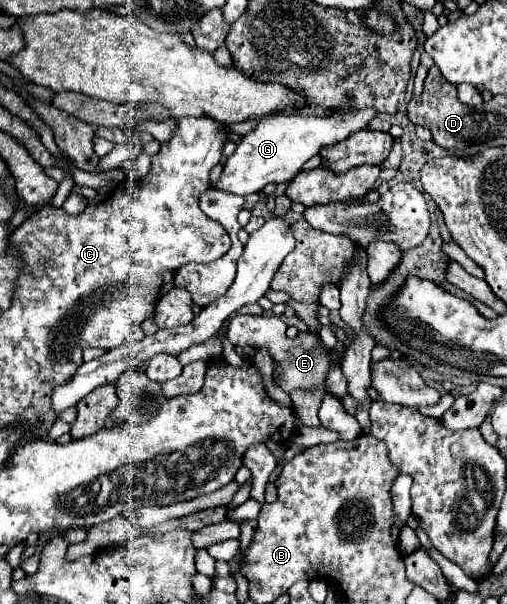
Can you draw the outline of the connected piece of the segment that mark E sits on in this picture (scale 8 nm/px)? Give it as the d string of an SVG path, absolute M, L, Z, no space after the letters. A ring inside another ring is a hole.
M235 315L231 321L229 321L229 327L227 327L227 339L233 343L233 345L239 345L239 347L265 347L269 349L271 357L277 361L277 379L275 383L285 389L285 391L291 391L295 387L299 389L315 389L319 385L319 381L325 381L327 377L327 371L331 369L331 357L317 345L319 337L317 335L311 335L311 333L299 333L295 339L289 339L285 337L285 331L287 331L287 325L283 323L281 317L277 315Z

